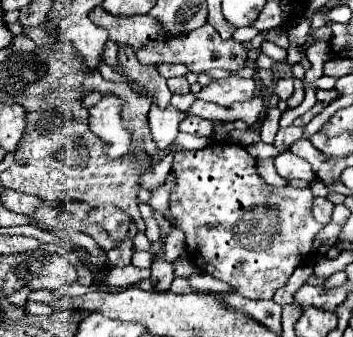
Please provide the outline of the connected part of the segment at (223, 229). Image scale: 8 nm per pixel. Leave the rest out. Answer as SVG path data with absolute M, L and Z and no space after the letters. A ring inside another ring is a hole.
M209 144L201 150L171 146L175 188L169 198L169 218L183 230L187 252L197 268L227 282L247 300L271 300L293 270L307 260L313 238L323 228L311 214L313 194L301 188L271 188L257 174L257 160L237 144ZM253 212L269 212L269 236L253 244L257 232L241 232L241 220Z

